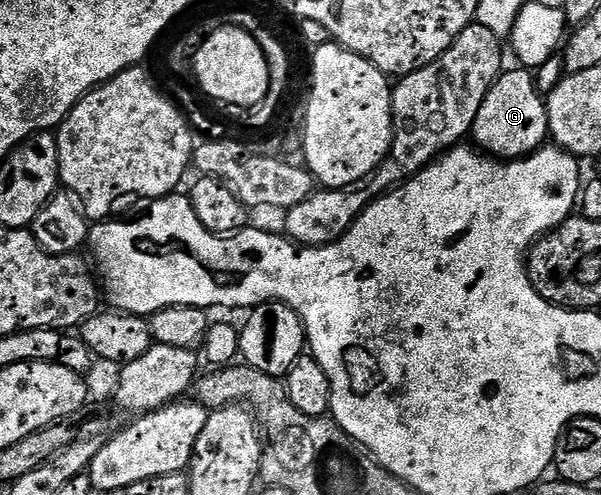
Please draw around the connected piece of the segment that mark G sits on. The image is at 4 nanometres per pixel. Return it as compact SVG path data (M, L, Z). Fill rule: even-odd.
M516 66L516 69L505 70L490 86L490 94L486 94L486 102L482 102L482 110L478 110L478 118L474 118L474 126L470 133L477 149L502 161L519 160L531 156L539 148L545 147L549 139L548 106L545 97L536 89L536 80L531 71Z

